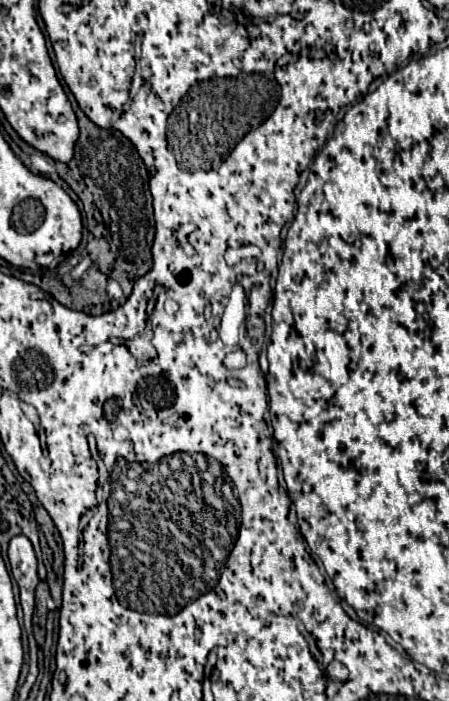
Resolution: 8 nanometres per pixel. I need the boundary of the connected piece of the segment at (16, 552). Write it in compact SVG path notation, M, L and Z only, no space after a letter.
M23 534L11 538L7 556L9 556L13 578L19 584L21 608L23 608L23 614L25 614L25 628L29 628L31 626L31 616L33 616L33 610L35 610L33 598L35 598L37 584L39 584L37 557L33 552L33 546L31 546L29 538L23 536Z

